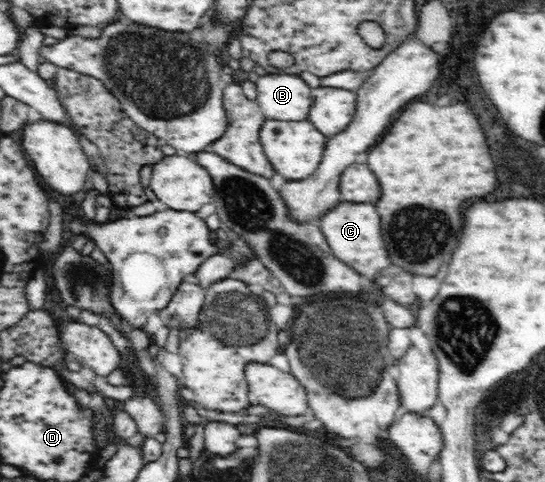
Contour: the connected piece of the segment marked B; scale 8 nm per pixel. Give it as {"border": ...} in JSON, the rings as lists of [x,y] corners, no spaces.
{"border":[[[265,73],[255,81],[256,101],[265,118],[298,122],[308,118],[313,96],[310,87],[299,75]]]}

